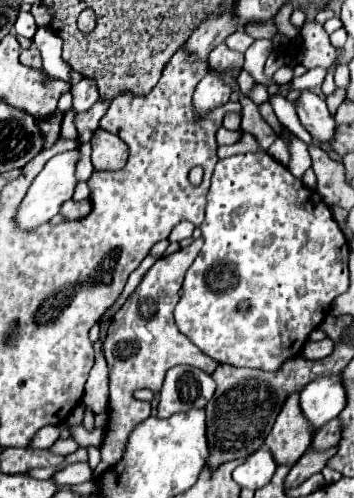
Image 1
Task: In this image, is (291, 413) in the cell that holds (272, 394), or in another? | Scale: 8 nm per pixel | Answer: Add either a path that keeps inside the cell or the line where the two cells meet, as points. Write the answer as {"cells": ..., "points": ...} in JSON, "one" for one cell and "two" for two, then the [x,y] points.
{"cells":"two","points":[[264,445],[266,437],[270,434],[282,407],[285,405],[286,399],[294,393],[299,393]]}

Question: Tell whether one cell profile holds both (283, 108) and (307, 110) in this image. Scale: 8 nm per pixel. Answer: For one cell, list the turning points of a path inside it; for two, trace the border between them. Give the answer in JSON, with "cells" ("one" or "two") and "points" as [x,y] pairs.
{"cells":"two","points":[[295,101],[298,117],[306,131],[313,137],[313,142]]}

